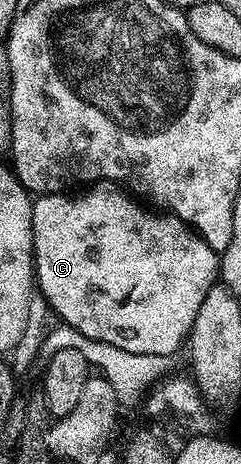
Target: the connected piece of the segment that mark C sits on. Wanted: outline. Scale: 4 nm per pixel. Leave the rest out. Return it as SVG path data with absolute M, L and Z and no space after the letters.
M94 184L78 193L82 192L83 194L78 194L75 198L69 198L71 195L63 192L61 194L44 194L33 199L32 232L34 233L34 268L37 289L46 297L47 304L62 317L59 319L65 325L76 328L76 332L80 332L92 340L112 344L116 348L124 348L124 352L177 355L177 350L181 346L183 349L184 343L190 337L190 329L196 320L196 312L200 312L200 304L204 304L204 296L208 296L208 292L219 281L219 255L211 250L208 243L190 229L185 222L180 221L169 212L155 212L153 209L147 208L141 201L131 197L121 185Z

